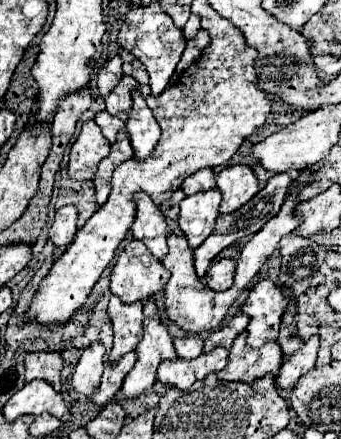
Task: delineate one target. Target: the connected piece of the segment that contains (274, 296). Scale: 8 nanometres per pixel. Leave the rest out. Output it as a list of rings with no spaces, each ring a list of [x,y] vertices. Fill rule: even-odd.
[[[271,280],[257,282],[241,306],[241,312],[249,316],[247,346],[261,348],[263,344],[275,340],[285,308],[287,298]]]

